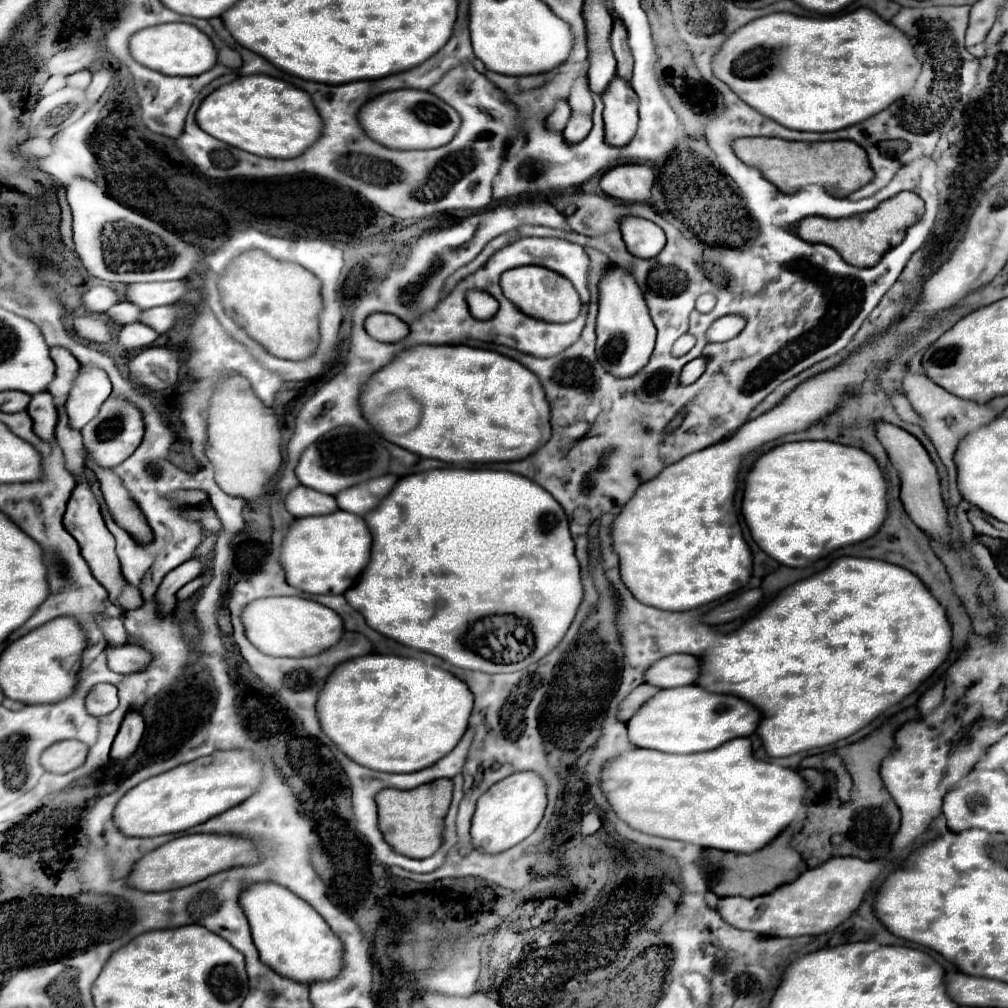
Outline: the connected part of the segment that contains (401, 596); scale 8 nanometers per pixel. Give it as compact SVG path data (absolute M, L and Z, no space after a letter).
M442 468L442 470L428 470L418 474L408 474L398 480L392 494L378 506L378 510L364 516L370 532L372 532L372 558L366 570L360 574L358 582L344 592L348 604L358 610L366 624L380 632L386 638L392 638L404 646L430 652L448 660L450 664L466 670L478 670L486 674L500 674L500 672L518 672L526 666L538 662L548 652L552 652L558 642L564 638L566 630L570 628L572 620L576 618L578 606L582 602L584 590L580 580L580 564L574 556L574 540L570 534L570 524L564 508L548 494L544 488L534 484L532 480L502 472L502 470L466 470L466 468Z

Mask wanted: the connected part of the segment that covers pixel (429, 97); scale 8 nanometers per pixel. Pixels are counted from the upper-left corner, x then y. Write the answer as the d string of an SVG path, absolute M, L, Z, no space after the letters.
M394 90L380 94L360 108L358 120L374 142L396 150L426 150L444 146L460 128L458 112L432 92L424 90Z

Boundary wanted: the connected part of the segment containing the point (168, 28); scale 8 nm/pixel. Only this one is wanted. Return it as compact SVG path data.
M160 24L140 30L130 38L130 54L142 66L166 76L198 76L212 70L218 62L218 52L212 40L192 24Z

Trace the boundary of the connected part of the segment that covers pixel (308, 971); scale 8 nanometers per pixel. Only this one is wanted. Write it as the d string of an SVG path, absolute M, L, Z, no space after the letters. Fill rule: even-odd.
M254 884L240 894L240 906L250 922L260 958L276 974L300 984L334 980L344 970L342 940L330 930L326 920L302 898L278 884Z

